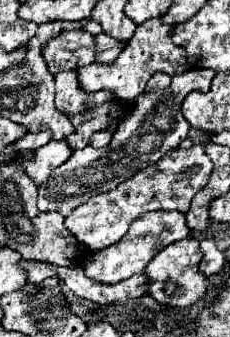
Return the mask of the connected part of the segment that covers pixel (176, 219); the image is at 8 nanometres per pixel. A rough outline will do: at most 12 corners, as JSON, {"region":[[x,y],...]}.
{"region":[[146,212],[124,238],[84,254],[88,278],[116,284],[188,238],[180,212]]}

